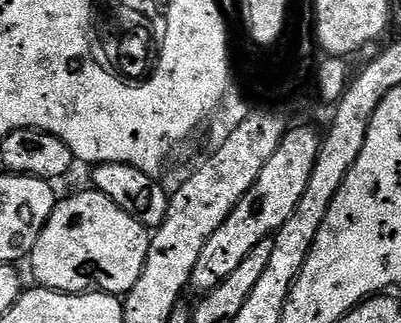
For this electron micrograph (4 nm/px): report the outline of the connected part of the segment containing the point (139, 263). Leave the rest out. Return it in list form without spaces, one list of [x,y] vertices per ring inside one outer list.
[[[87,192],[57,200],[53,207],[30,254],[35,284],[58,293],[129,293],[144,270],[150,231],[106,195]]]

